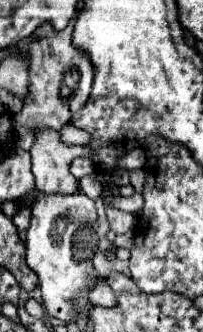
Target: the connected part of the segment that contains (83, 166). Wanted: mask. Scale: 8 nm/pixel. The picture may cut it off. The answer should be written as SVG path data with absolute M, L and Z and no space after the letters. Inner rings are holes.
M73 159L73 163L71 163L71 173L73 173L77 179L81 179L81 177L85 177L85 175L95 173L95 165L93 165L91 159Z

